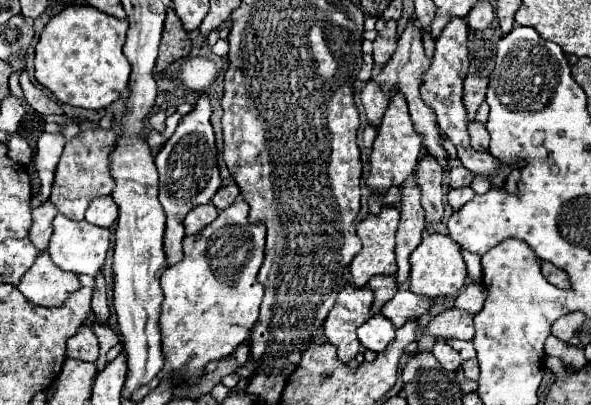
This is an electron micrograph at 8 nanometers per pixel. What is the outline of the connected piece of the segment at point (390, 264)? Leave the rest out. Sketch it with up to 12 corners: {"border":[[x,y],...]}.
{"border":[[384,206],[356,226],[362,250],[350,264],[354,286],[396,274],[400,210]]}

